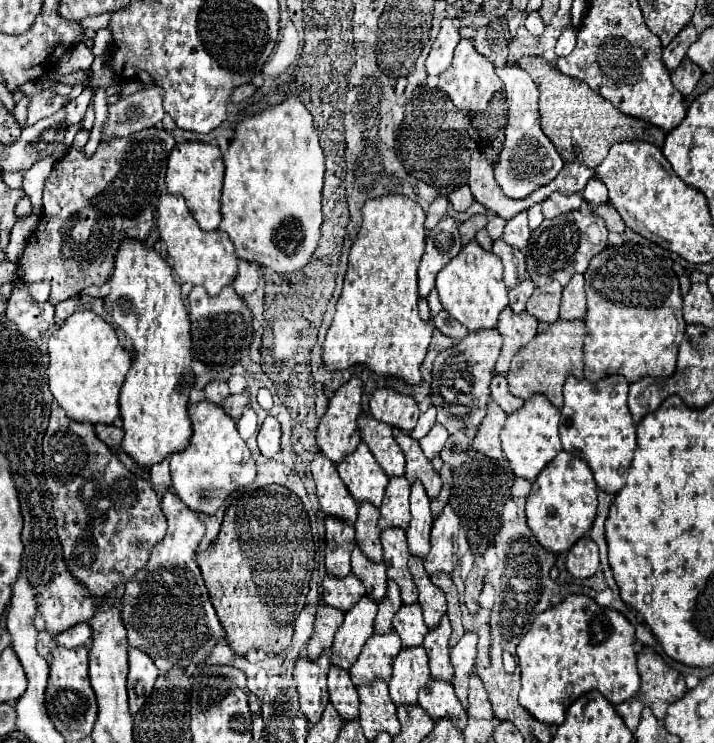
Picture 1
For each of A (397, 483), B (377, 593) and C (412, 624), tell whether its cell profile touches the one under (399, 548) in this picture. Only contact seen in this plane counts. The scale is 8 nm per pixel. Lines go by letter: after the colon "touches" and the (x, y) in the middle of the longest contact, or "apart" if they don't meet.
A: touches (394, 527)
B: touches (386, 570)
C: touches (409, 604)

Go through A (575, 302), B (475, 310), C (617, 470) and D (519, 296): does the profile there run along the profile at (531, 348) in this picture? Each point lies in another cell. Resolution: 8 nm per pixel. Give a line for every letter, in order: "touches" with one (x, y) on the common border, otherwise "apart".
A: touches (571, 320)
B: apart
C: touches (563, 386)
D: apart

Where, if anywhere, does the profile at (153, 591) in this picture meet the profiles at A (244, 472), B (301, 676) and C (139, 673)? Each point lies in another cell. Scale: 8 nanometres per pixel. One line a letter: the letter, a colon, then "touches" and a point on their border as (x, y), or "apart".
A: touches (185, 504)
B: apart
C: touches (148, 656)

